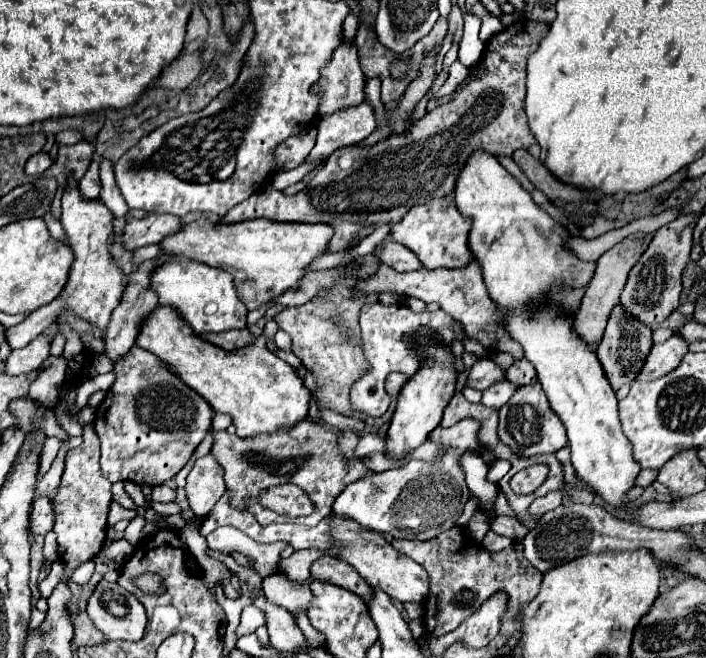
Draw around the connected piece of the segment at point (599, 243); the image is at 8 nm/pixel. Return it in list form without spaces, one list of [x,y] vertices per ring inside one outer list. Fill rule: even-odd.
[[[638,220],[638,222],[632,222],[624,228],[618,228],[618,230],[610,230],[594,240],[586,240],[586,238],[570,238],[564,248],[574,252],[574,256],[578,256],[580,260],[598,260],[606,250],[610,250],[616,242],[620,242],[622,238],[626,238],[628,234],[634,234],[634,232],[640,232],[644,230],[644,220]]]

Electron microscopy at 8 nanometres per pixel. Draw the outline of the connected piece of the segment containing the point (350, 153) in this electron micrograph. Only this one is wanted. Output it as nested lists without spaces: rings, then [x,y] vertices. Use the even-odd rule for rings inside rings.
[[[528,18],[512,22],[486,42],[480,62],[484,74],[458,88],[448,104],[428,112],[416,126],[370,148],[340,148],[316,170],[306,190],[286,196],[268,186],[234,206],[222,220],[270,218],[276,222],[324,222],[334,228],[328,252],[340,252],[350,246],[356,230],[364,226],[394,226],[414,204],[448,196],[454,190],[460,166],[464,166],[472,150],[482,148],[494,156],[512,156],[514,150],[536,142],[524,112],[526,60],[546,34],[546,22]]]

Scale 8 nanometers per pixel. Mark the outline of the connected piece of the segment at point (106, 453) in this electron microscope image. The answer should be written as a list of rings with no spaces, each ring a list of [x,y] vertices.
[[[134,346],[134,348],[114,366],[114,372],[116,372],[116,382],[114,382],[114,386],[108,390],[104,402],[100,404],[100,408],[98,408],[98,412],[96,412],[98,420],[94,420],[94,428],[96,428],[96,432],[98,432],[98,436],[100,436],[100,442],[102,442],[102,456],[100,456],[102,476],[104,476],[106,480],[110,480],[112,484],[114,484],[114,482],[134,482],[134,484],[140,484],[140,486],[144,486],[144,484],[148,484],[148,486],[164,484],[164,482],[168,482],[170,478],[174,478],[174,476],[186,466],[186,462],[190,460],[192,452],[196,450],[196,446],[198,446],[198,444],[202,442],[202,438],[206,436],[206,432],[208,432],[208,428],[210,428],[210,424],[212,424],[214,410],[210,408],[210,404],[208,404],[196,390],[192,390],[190,386],[186,386],[164,362],[160,362],[158,356],[142,350],[140,346]]]

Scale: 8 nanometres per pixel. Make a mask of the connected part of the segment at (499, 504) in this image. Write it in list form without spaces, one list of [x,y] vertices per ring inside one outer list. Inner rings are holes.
[[[498,492],[498,496],[496,496],[496,502],[494,502],[494,516],[510,516],[510,518],[518,518],[516,516],[516,512],[510,508],[510,504],[508,504],[508,500],[506,500],[506,496],[502,494],[502,492]]]

